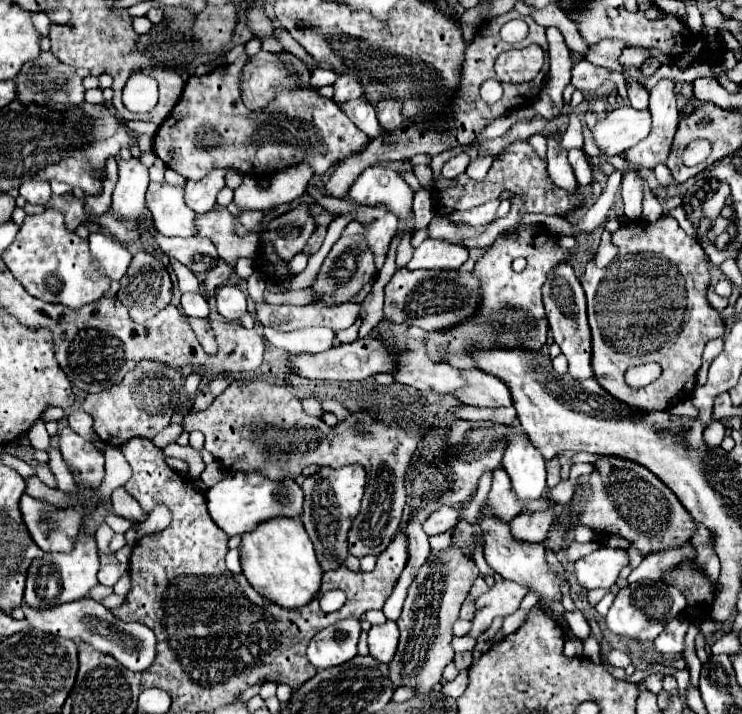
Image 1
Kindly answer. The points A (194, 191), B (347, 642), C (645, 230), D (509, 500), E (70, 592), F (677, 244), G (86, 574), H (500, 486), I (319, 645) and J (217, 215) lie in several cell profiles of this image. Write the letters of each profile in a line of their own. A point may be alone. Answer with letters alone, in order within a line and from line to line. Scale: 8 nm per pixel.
A
B I
C F
D H
E G
J

